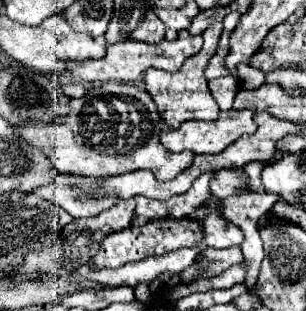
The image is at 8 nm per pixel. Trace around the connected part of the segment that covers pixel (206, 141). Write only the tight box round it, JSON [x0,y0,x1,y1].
[161,110,257,154]

